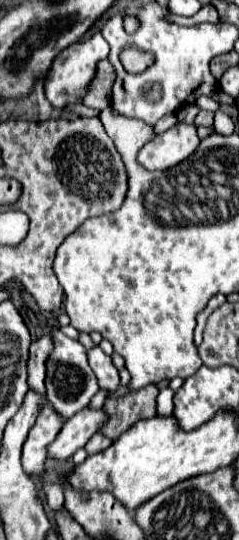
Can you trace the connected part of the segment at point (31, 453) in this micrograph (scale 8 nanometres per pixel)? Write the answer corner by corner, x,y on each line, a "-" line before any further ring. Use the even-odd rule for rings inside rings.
50,404
42,408
36,424
30,428
22,448
22,468
28,474
40,476
46,462
46,446
56,438
62,428
62,418
56,416

